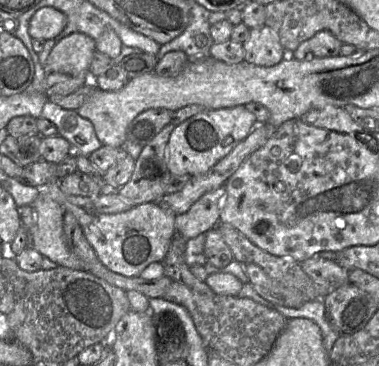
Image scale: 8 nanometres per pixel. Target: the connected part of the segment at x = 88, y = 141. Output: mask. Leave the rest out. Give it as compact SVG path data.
M46 101L41 118L45 118L56 125L58 135L71 143L70 154L89 157L99 149L102 143L98 139L92 122L80 116L76 110L64 109L59 105Z

